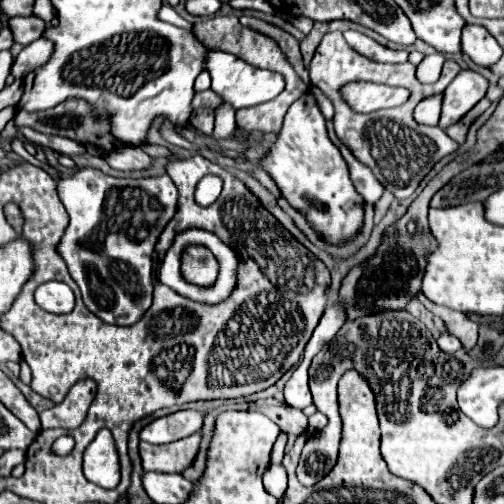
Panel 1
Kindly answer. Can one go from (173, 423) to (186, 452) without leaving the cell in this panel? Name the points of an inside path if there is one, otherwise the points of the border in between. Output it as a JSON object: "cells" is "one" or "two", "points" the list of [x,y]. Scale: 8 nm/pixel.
{"cells":"two","points":[[141,441],[155,445],[171,444],[176,442],[176,440],[183,440],[200,431]]}

